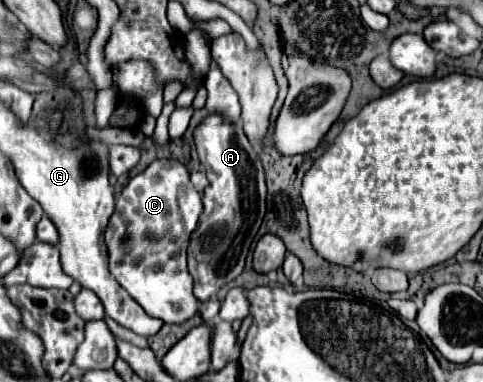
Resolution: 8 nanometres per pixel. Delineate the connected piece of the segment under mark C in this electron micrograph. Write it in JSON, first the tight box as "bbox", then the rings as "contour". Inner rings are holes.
{"bbox":[106,160,202,324],"contour":[[[156,160],[142,174],[134,176],[122,190],[116,210],[110,216],[106,228],[106,246],[110,254],[110,274],[118,280],[118,284],[144,308],[144,312],[152,318],[160,318],[168,324],[180,324],[192,318],[198,312],[198,300],[192,294],[192,276],[186,268],[186,248],[190,234],[198,224],[198,216],[202,214],[202,195],[196,192],[190,182],[190,174],[184,164],[178,160]]]}

